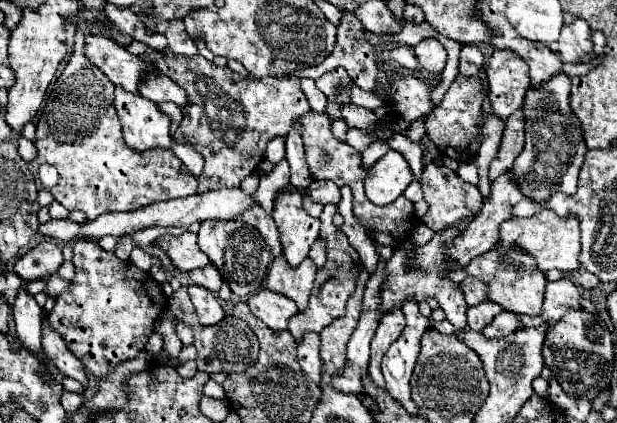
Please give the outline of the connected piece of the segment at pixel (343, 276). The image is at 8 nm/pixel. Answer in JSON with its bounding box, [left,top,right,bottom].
[289,204,361,342]

